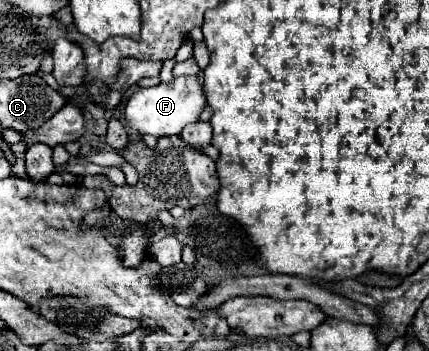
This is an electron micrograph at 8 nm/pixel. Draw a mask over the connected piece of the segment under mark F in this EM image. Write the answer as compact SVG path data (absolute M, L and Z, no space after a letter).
M175 78L173 82L161 82L159 86L153 88L141 88L135 92L125 106L125 120L129 124L129 130L135 132L133 136L143 136L151 134L155 138L163 136L177 136L187 124L195 124L199 120L199 114L203 106L207 104L203 84L199 84L197 78Z

